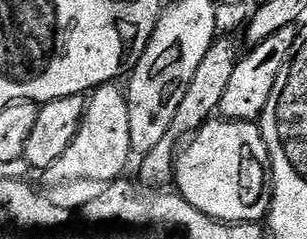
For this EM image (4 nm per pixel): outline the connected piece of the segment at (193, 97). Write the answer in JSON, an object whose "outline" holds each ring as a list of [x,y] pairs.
{"outline":[[[234,36],[215,37],[208,52],[204,52],[204,60],[200,60],[200,68],[196,68],[196,76],[192,76],[192,84],[188,84],[188,92],[184,92],[184,100],[180,100],[180,108],[176,108],[176,120],[173,128],[164,136],[164,140],[160,140],[160,144],[156,144],[156,148],[152,148],[152,152],[148,152],[141,159],[143,178],[141,181],[143,183],[155,182],[158,185],[155,187],[166,188],[169,187],[166,185],[174,182],[174,163],[176,151],[179,149],[178,137],[181,134],[188,133],[187,135],[189,135],[191,132],[201,130],[205,122],[211,121],[219,113],[218,105],[220,100],[224,100],[224,91],[228,89],[232,72],[240,57],[238,40]]]}

